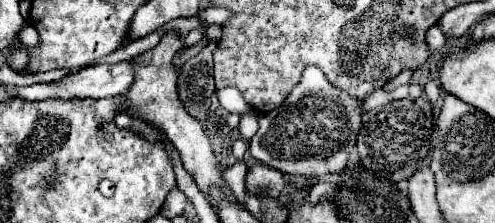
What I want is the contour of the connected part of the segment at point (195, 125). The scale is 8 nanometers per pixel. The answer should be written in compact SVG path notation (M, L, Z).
M170 29L170 31L166 31L162 35L160 43L152 51L142 53L142 69L138 69L138 81L134 81L134 85L130 87L126 97L130 97L130 105L134 105L134 109L142 109L142 113L146 113L146 117L150 117L150 121L154 121L154 125L164 131L168 141L180 153L184 169L192 175L192 179L196 181L198 189L204 193L208 203L212 203L212 199L210 199L210 189L212 187L218 187L220 193L226 199L230 197L230 201L236 201L236 195L232 193L232 189L228 187L226 179L222 177L220 163L218 163L218 159L216 159L216 155L212 151L212 145L210 145L210 137L206 135L202 125L192 115L188 115L184 111L182 103L178 101L176 73L172 69L172 57L176 55L176 51L180 47L182 47L180 31L178 29Z

